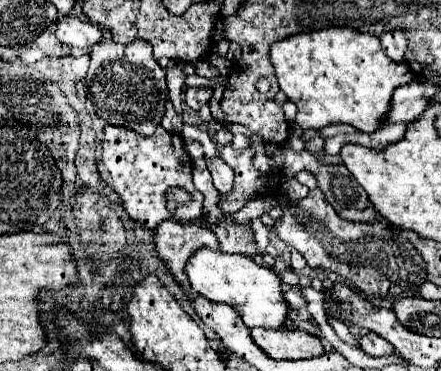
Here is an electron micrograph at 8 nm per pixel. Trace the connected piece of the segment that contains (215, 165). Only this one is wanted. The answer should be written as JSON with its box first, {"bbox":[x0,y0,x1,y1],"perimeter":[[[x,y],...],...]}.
{"bbox":[205,153,233,195],"perimeter":[[[217,153],[213,159],[205,159],[207,161],[207,169],[213,177],[213,183],[215,183],[215,189],[221,193],[221,195],[227,195],[231,191],[231,185],[233,185],[233,171],[227,163],[223,163],[221,155]]]}

